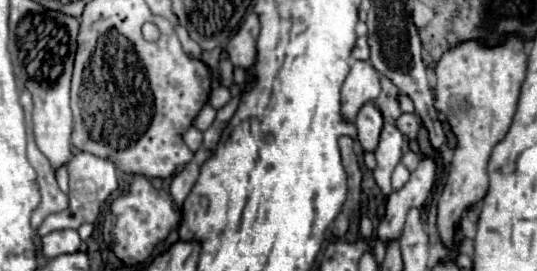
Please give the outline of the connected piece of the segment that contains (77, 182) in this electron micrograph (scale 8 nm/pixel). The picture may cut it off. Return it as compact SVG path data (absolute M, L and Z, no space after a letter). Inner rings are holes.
M78 152L72 158L72 162L68 164L68 174L70 174L70 204L64 212L48 216L36 230L38 236L46 236L54 230L64 230L64 228L80 228L80 224L84 222L94 222L100 212L100 206L118 188L116 166L108 158L98 158L88 152Z

